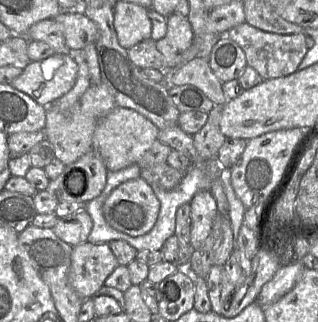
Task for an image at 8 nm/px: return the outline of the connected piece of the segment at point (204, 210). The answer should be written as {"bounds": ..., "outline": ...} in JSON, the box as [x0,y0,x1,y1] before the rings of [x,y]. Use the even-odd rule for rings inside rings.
{"bounds":[190,190,218,249],"outline":[[[208,190],[197,192],[190,202],[191,232],[190,246],[195,249],[209,236],[213,222],[218,214],[217,203]]]}

